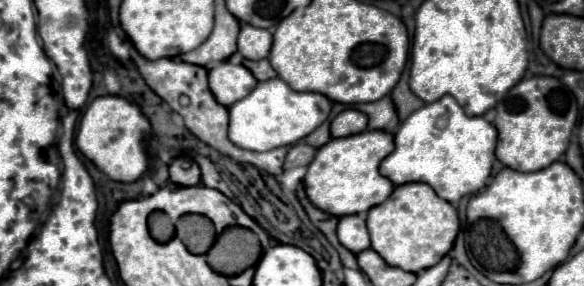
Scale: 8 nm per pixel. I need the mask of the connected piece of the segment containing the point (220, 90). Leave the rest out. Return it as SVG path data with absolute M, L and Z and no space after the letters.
M222 62L216 68L212 68L208 72L208 82L214 98L224 106L242 100L258 84L258 80L248 68L244 68L242 64L234 66L230 62Z

